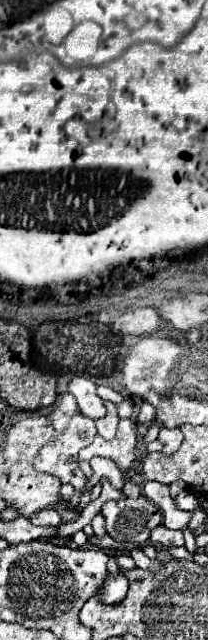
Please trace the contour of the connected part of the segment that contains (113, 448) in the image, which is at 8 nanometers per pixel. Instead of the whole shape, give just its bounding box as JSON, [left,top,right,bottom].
[80,419,136,473]

